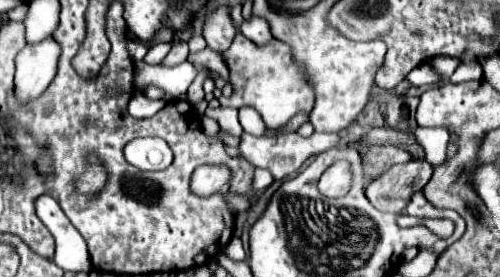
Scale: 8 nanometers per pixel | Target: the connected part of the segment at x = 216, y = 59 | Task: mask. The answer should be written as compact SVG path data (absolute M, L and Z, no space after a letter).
M204 48L202 52L192 54L188 60L190 60L190 62L198 62L198 64L210 68L212 72L220 74L220 78L226 82L226 98L232 96L232 86L230 86L230 80L228 80L228 68L226 68L226 64L224 64L224 60L222 60L222 54L218 54L216 50Z

